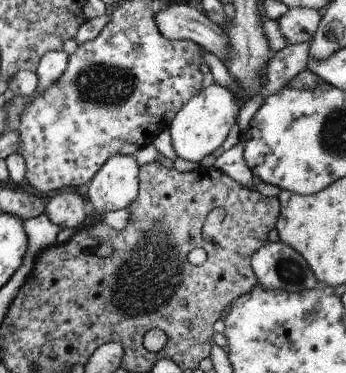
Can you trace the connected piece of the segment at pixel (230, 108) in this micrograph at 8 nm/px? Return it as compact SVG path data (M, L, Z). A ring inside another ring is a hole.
M214 83L203 88L200 94L192 97L175 114L168 128L177 156L199 163L206 155L212 154L226 140L230 128L237 123L240 107L237 96L230 89Z

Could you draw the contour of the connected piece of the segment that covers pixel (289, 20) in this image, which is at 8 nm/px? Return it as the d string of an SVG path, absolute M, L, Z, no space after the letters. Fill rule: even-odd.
M298 7L290 9L286 15L279 16L276 20L279 22L279 27L282 31L280 38L288 39L292 45L301 45L312 42L313 36L318 30L321 16L318 14L317 10Z

